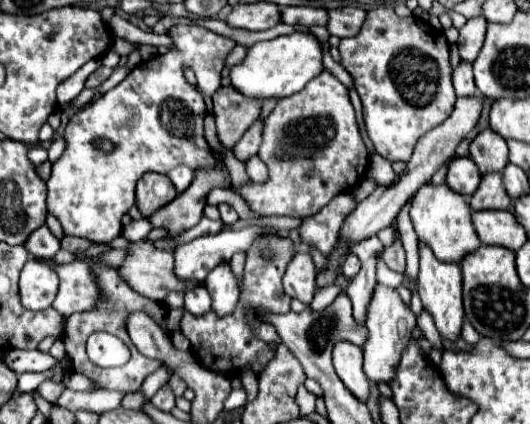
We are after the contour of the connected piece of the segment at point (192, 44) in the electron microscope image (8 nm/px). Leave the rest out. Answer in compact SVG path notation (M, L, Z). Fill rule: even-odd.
M187 24L169 28L167 36L173 40L173 46L165 54L159 54L135 66L123 82L105 92L99 100L91 102L87 108L79 110L69 120L63 134L67 140L67 148L59 156L59 160L53 162L53 170L47 180L47 210L61 222L67 236L85 238L97 244L107 244L121 236L121 218L135 204L135 184L145 172L167 174L175 166L187 166L193 172L219 168L221 162L211 152L211 146L207 144L203 134L203 120L207 116L205 96L213 96L219 90L225 60L237 46L237 42L207 28ZM185 68L191 68L195 72L197 84L187 82ZM99 136L109 138L115 144L115 150L111 154L101 154L99 150L95 150L93 140Z

